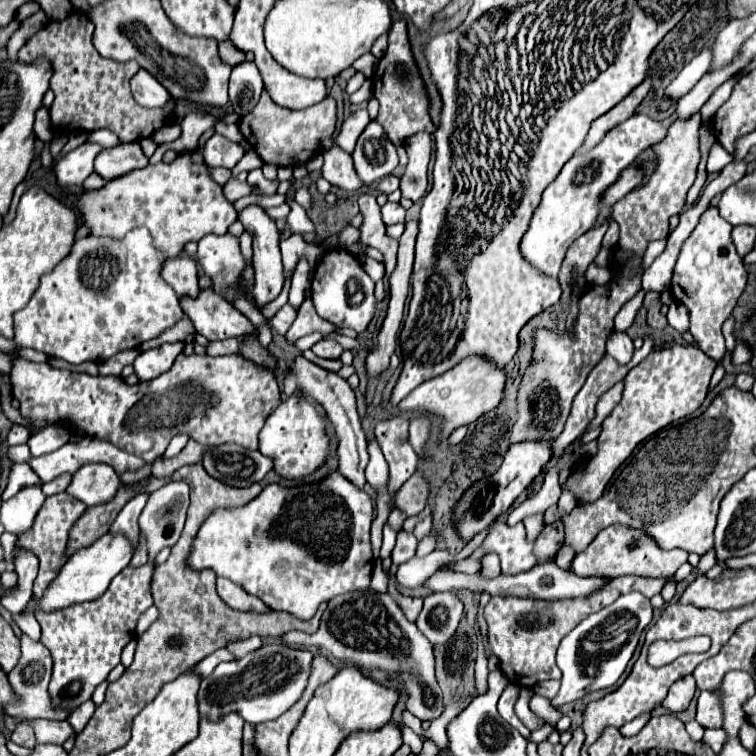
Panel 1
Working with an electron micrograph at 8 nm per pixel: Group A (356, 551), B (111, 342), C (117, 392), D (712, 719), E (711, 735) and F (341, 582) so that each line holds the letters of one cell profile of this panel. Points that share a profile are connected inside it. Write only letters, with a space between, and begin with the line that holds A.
A F
B
C
D
E

